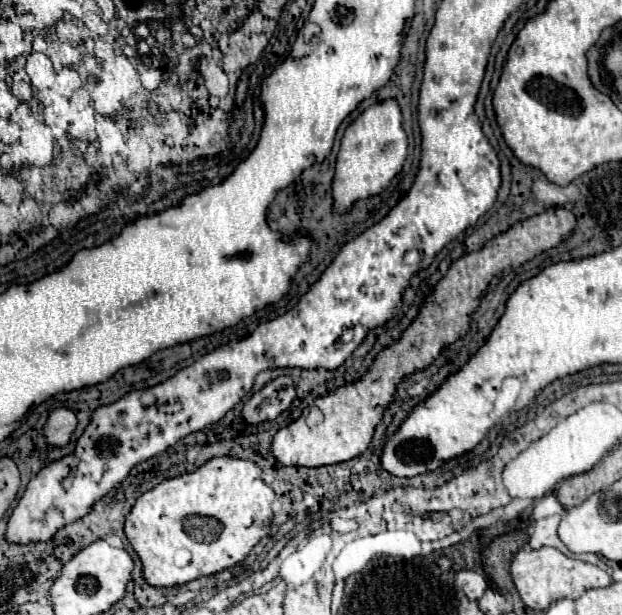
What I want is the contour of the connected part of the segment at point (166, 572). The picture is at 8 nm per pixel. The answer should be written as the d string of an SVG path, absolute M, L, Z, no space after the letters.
M213 457L211 461L207 461L207 463L205 463L203 467L199 467L197 471L193 471L193 473L183 473L183 475L177 475L177 477L171 477L171 479L163 479L163 481L161 481L159 485L155 485L151 491L143 493L143 495L135 501L131 513L129 513L127 519L125 519L125 535L127 535L131 547L135 549L135 553L139 555L139 559L141 559L141 563L143 563L143 577L145 577L145 581L147 581L149 585L153 585L153 587L183 585L183 583L189 583L189 581L193 581L193 579L197 579L197 577L213 575L213 573L217 573L217 571L223 571L223 569L229 569L229 567L241 563L241 561L249 555L249 551L269 533L271 519L273 519L273 509L271 509L273 499L275 499L275 493L273 493L273 489L261 479L261 469L259 469L255 463L245 461L245 459L235 459L235 457Z

